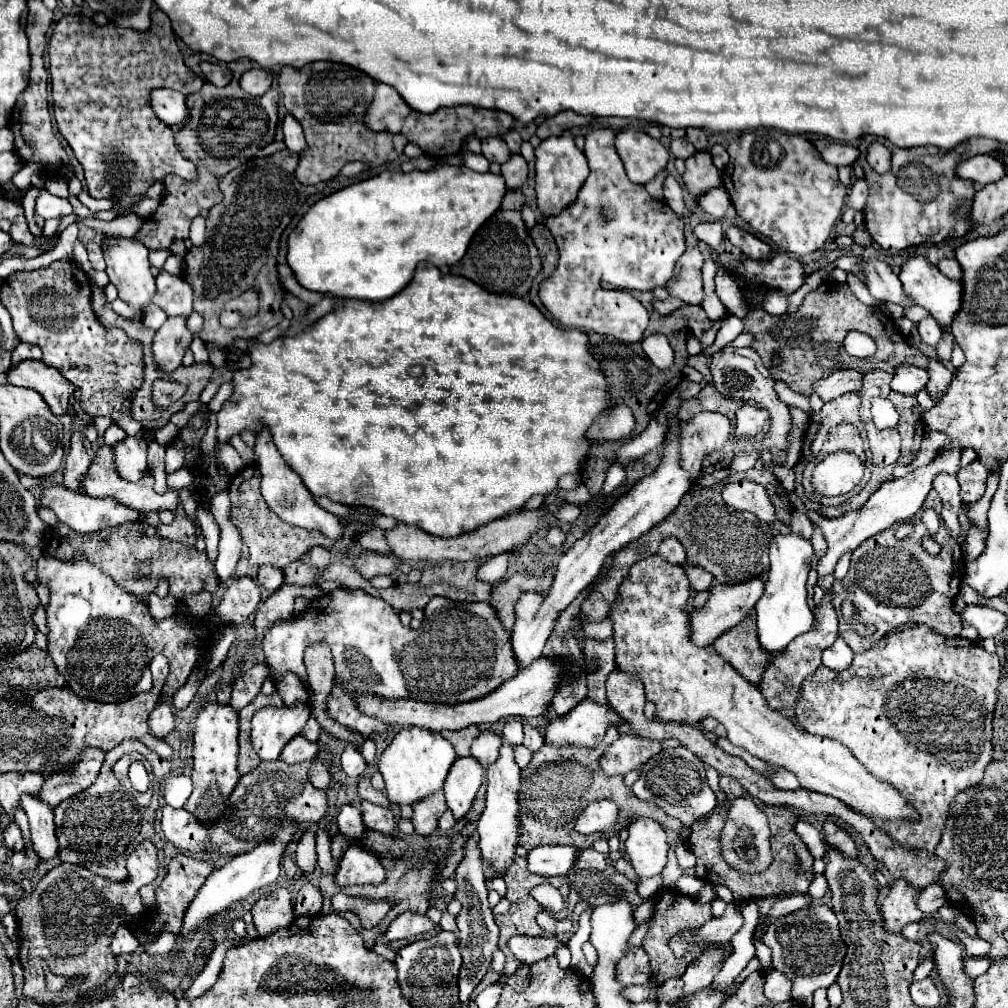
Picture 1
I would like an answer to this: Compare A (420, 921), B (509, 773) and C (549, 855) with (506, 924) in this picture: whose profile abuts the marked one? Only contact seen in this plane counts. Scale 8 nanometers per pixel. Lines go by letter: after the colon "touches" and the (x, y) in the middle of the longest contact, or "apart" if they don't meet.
A: apart
B: touches (511, 862)
C: touches (526, 867)

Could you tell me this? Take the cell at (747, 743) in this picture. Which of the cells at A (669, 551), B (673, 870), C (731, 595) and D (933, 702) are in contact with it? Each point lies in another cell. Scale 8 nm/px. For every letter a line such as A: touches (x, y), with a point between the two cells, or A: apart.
A: touches (669, 561)
B: apart
C: touches (691, 631)
D: touches (871, 774)

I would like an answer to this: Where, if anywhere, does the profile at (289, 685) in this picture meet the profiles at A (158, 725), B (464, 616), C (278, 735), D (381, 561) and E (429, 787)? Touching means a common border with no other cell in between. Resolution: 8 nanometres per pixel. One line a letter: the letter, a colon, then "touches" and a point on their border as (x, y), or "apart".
A: apart
B: touches (292, 673)
C: touches (296, 702)
D: apart
E: apart

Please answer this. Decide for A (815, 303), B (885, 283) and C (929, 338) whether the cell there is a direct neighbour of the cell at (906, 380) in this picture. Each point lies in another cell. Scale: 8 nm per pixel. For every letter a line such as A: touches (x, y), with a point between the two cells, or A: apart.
A: touches (910, 364)
B: apart
C: apart

